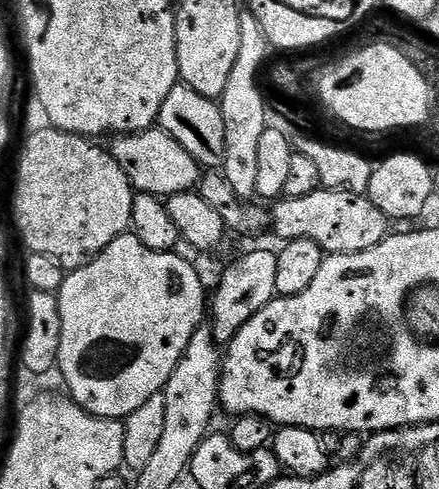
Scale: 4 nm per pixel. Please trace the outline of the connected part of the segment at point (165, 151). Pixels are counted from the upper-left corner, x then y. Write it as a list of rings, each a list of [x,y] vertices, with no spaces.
[[[162,129],[121,135],[112,138],[110,143],[111,156],[117,161],[117,165],[121,165],[121,169],[125,169],[136,192],[166,197],[198,188],[201,178],[199,162],[189,157],[189,153],[185,153],[185,149],[181,149],[181,145],[177,145],[177,141],[173,141],[173,137],[169,137],[169,133]]]

